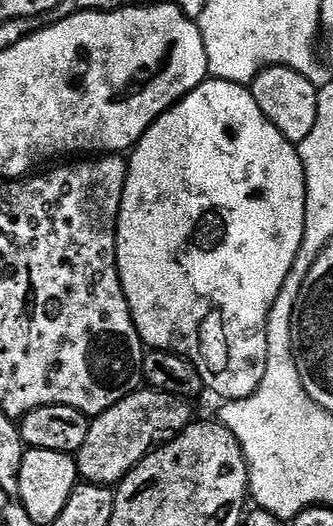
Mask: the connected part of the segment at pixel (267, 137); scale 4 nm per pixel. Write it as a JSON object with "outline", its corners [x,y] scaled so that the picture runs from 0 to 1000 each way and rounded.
{"outline":[[[625,148],[592,169],[580,169],[550,188],[541,188],[535,196],[523,196],[520,202],[417,262],[414,272],[405,274],[399,285],[390,289],[387,300],[381,302],[381,342],[375,344],[375,359],[363,375],[363,390],[357,392],[357,418],[345,422],[345,502],[357,508],[363,542],[369,544],[375,565],[381,567],[381,578],[393,589],[393,601],[405,612],[405,624],[444,662],[468,667],[520,667],[526,673],[547,675],[553,683],[568,684],[604,709],[604,724],[610,726],[613,738],[619,738],[625,745],[637,743],[640,749],[661,751],[661,760],[691,762],[697,759],[733,759],[736,755],[748,755],[784,732],[784,717],[796,717],[802,612],[808,610],[808,595],[820,587],[820,572],[832,572],[832,557],[844,557],[844,542],[856,542],[856,527],[868,527],[868,511],[880,511],[880,496],[892,489],[892,473],[904,473],[904,451],[916,451],[916,321],[904,314],[898,281],[889,274],[874,272],[850,259],[844,245],[832,245],[832,238],[820,238],[820,230],[808,230],[808,222],[796,222],[796,215],[784,215],[784,205],[775,203],[772,192],[760,192],[760,177],[727,158]]]}

